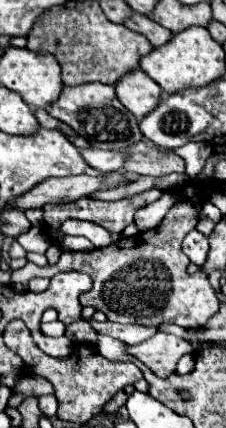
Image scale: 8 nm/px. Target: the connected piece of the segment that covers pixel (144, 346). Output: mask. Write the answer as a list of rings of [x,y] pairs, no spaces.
[[[156,333],[152,339],[128,347],[128,353],[142,361],[156,377],[168,377],[176,371],[176,363],[182,355],[190,353],[192,345],[186,339],[170,335],[170,333]]]

